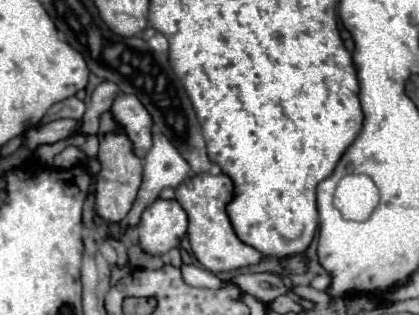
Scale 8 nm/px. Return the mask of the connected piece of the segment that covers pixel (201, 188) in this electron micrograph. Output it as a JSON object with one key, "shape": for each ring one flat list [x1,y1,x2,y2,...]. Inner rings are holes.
{"shape":[[199,173,195,177,191,177,191,187,181,183,175,189,175,199,179,201,179,205,185,209,187,219,189,219,189,227,187,227,187,235,189,235,189,243,191,243,191,251,195,255,195,259,209,271,213,273,225,273,225,271,235,271,239,267,247,267,247,265,255,265,259,263,263,257,257,249,245,245,243,241,237,239,231,221,227,217,227,203,233,197,233,181,227,175,211,175,211,173]]}

